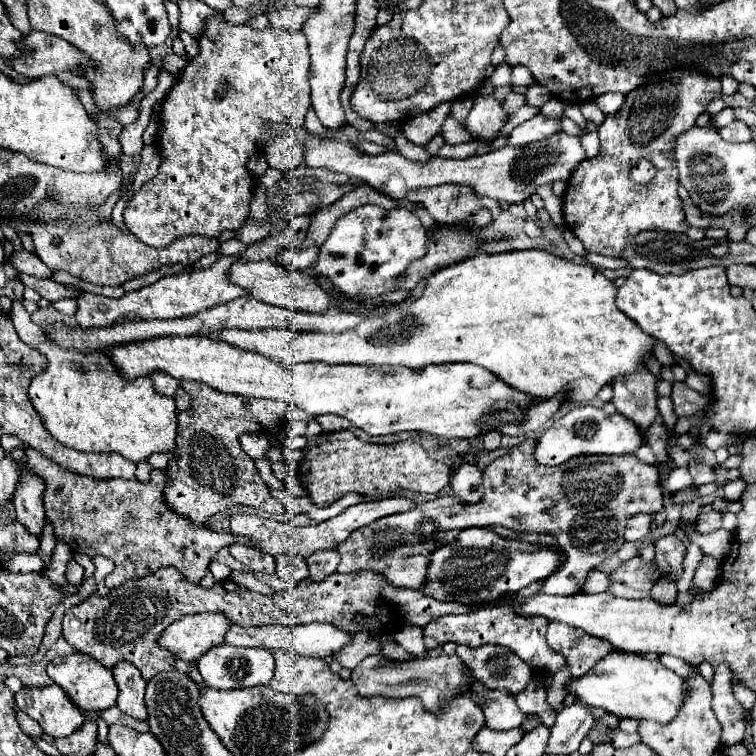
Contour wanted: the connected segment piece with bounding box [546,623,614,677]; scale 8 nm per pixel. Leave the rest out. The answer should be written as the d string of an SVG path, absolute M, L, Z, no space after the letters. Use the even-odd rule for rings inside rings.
M550 623L548 627L548 645L566 657L568 669L574 677L580 677L596 665L604 655L614 651L612 645L598 645L596 637L586 635L582 629L570 627L570 625L560 625L560 623Z

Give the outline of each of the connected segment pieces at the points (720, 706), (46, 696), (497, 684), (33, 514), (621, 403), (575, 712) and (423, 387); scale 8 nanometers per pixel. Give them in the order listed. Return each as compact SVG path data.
M716 665L714 679L712 679L712 711L716 713L722 725L722 745L736 745L742 743L746 735L746 723L742 723L744 707L732 695L732 669L728 665Z
M58 685L40 689L22 687L14 695L14 701L18 709L30 715L42 727L42 731L52 737L72 735L86 721L80 707L74 705L72 699L66 693L62 693Z
M464 645L456 647L462 661L472 665L476 677L482 679L490 689L508 689L510 693L520 693L526 689L530 679L536 675L516 653L504 649L502 645L482 645L480 649L468 649Z
M20 469L20 485L16 485L16 493L12 497L16 519L26 525L26 529L40 537L44 527L44 481L36 477L36 473L28 473L28 469Z
M646 367L640 369L640 373L630 373L628 377L616 377L612 381L614 399L618 413L632 419L642 431L648 429L648 425L658 415L656 409L656 375L652 375Z
M580 703L564 705L556 715L556 723L550 729L550 739L546 745L546 753L562 753L570 755L578 749L580 741L588 735L594 725L592 711Z
M154 337L150 341L138 341L132 345L120 345L108 349L112 363L120 369L126 379L136 379L150 375L152 371L164 371L176 379L202 381L224 393L238 393L246 397L280 399L290 405L300 407L310 417L316 415L340 415L346 417L356 427L364 429L368 435L386 435L396 431L426 431L442 439L472 439L484 431L496 429L504 435L530 435L544 427L552 415L564 405L566 397L556 395L550 399L536 399L528 393L520 393L510 385L504 385L494 373L472 363L448 363L448 365L428 365L424 369L408 367L368 367L368 365L328 365L328 363L298 363L280 365L260 357L260 353L248 353L246 349L236 349L234 345L222 343L214 337Z

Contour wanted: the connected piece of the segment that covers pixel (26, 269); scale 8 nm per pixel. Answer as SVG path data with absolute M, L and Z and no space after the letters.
M26 249L22 251L14 251L12 257L10 257L10 263L22 271L22 273L28 273L28 275L34 275L38 279L48 279L50 277L50 269L38 259L36 253L30 253Z

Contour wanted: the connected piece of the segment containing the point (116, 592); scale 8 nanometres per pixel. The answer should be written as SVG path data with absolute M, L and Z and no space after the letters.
M164 567L142 579L126 581L124 585L110 589L110 593L104 597L92 593L64 615L62 633L70 645L74 645L80 653L94 657L104 667L112 669L118 661L130 661L142 671L142 677L150 681L160 671L174 670L176 658L173 653L158 647L158 637L180 617L192 613L224 613L232 625L240 627L276 623L294 627L302 623L324 621L338 629L356 633L358 627L352 623L352 617L362 613L370 615L380 629L386 629L390 623L396 627L400 623L400 615L380 599L380 587L384 585L390 585L390 581L374 571L358 571L348 575L332 573L332 577L326 577L320 583L304 579L292 591L278 591L274 597L264 597L234 581L216 581L210 589L206 589L202 585L184 581L184 575L180 575L178 569Z

